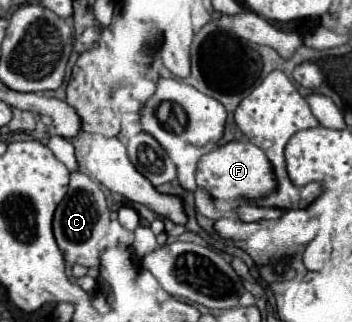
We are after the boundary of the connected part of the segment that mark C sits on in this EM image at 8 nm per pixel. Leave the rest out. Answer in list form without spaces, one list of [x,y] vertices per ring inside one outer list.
[[[82,172],[70,174],[70,188],[66,198],[58,204],[54,212],[54,238],[64,254],[64,260],[68,264],[82,264],[82,266],[96,266],[100,264],[100,252],[98,252],[98,240],[106,234],[110,224],[110,210],[106,204],[106,196],[100,190],[98,182],[94,182],[90,176]]]

